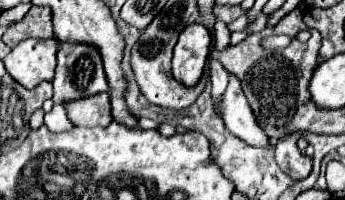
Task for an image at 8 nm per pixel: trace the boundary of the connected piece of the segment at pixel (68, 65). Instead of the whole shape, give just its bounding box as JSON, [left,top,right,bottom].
[52,42,110,104]

